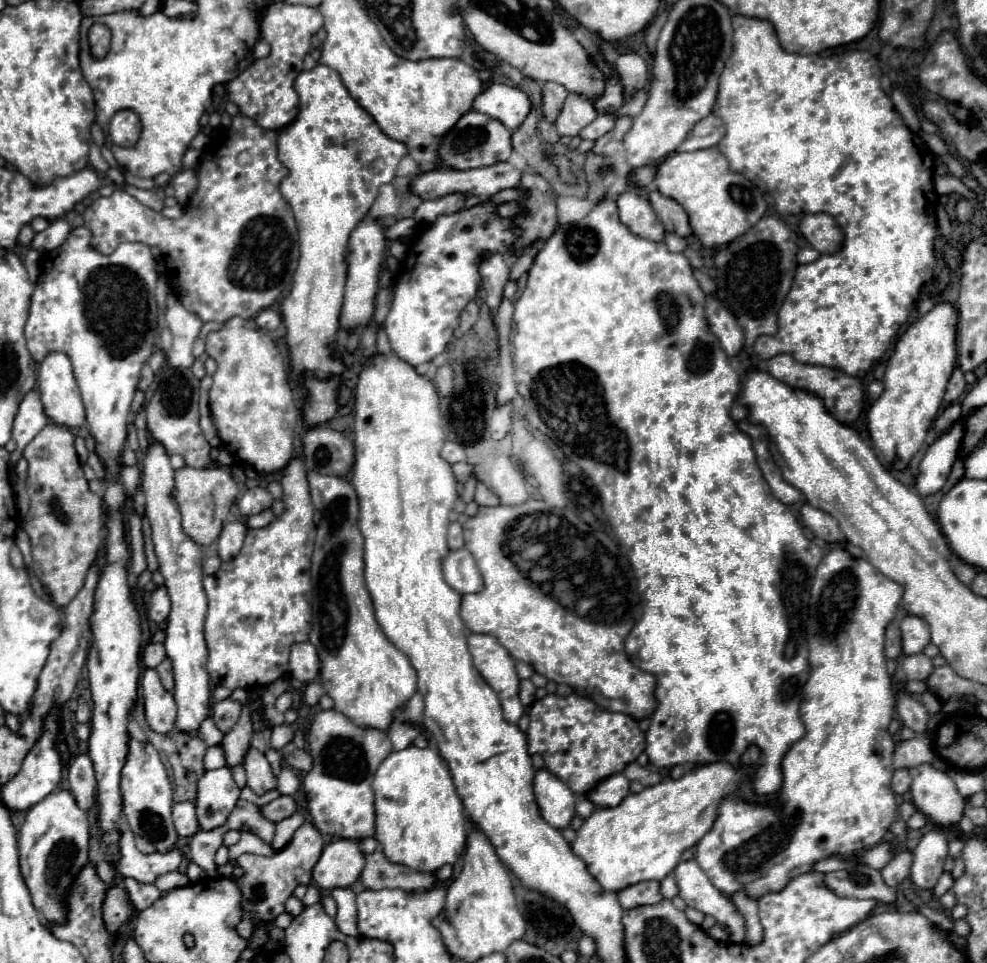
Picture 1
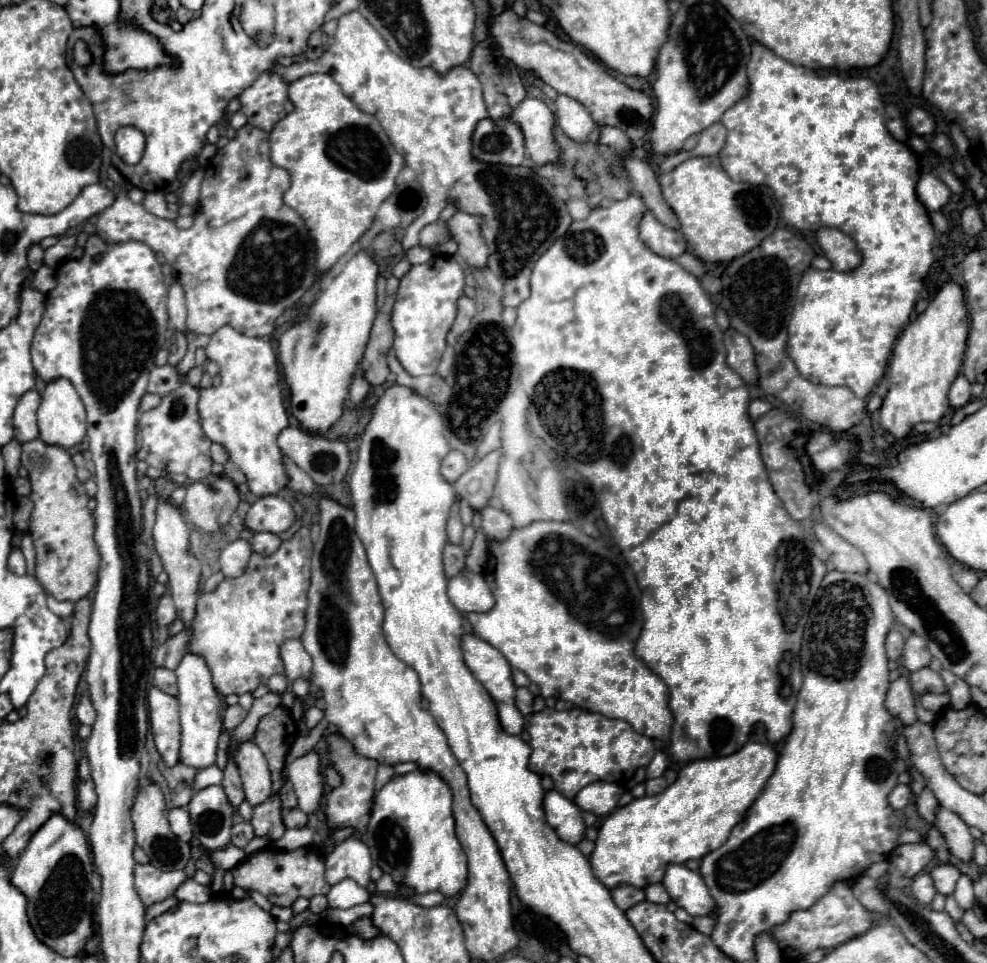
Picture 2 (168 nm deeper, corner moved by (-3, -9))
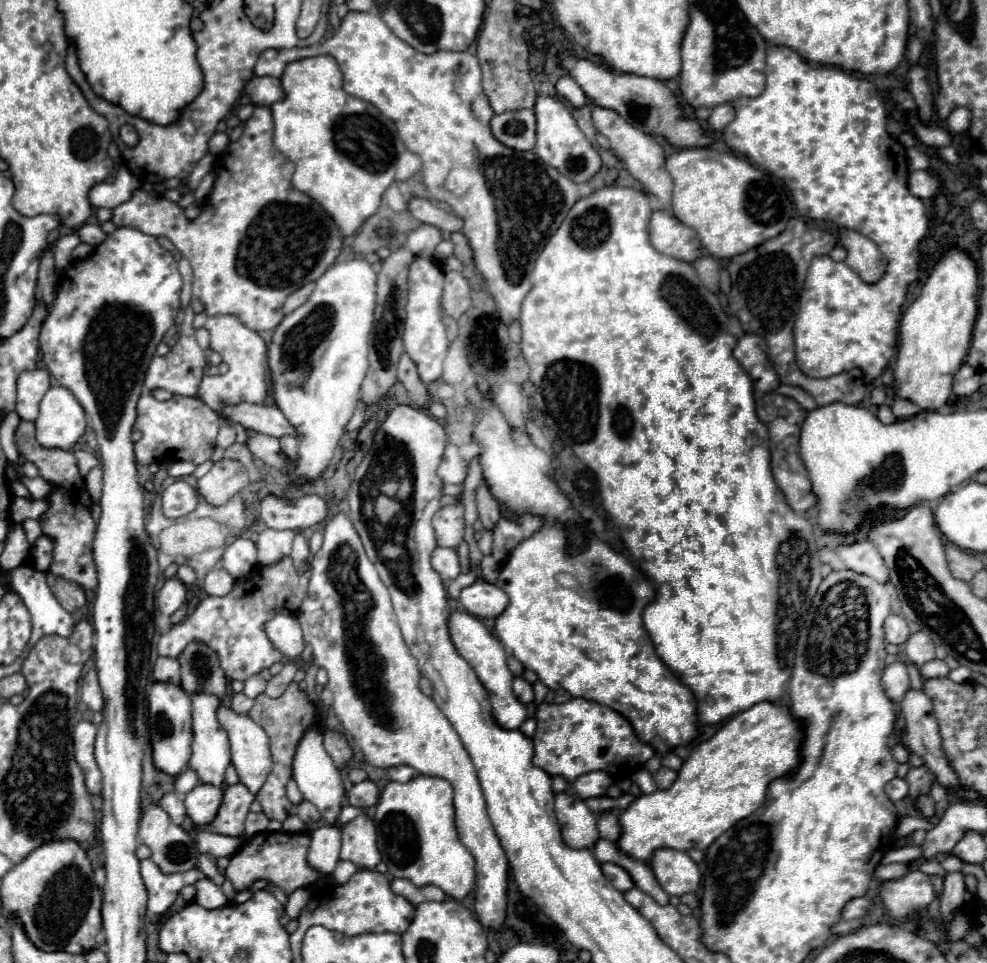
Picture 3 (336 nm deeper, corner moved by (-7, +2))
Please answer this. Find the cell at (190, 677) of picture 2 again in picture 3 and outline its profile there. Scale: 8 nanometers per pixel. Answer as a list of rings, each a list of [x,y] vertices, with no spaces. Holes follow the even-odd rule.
[[[190,693],[190,699],[192,699],[192,733],[194,733],[190,767],[198,773],[202,783],[222,785],[224,771],[230,763],[230,745],[228,745],[228,733],[220,727],[216,717],[220,699],[212,693]]]

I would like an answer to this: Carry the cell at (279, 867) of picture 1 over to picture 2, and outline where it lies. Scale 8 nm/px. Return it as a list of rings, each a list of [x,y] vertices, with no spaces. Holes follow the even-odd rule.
[[[316,846],[298,848],[292,852],[282,852],[272,848],[260,850],[248,856],[242,864],[238,864],[232,870],[232,876],[234,876],[234,886],[264,892],[264,896],[276,906],[292,906],[292,902],[298,896],[312,898],[316,894],[326,894],[330,890],[330,884],[324,878],[324,860]]]

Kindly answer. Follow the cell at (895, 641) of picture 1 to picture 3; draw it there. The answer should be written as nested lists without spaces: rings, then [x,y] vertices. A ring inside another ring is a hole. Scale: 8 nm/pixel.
[[[896,613],[886,619],[884,631],[886,631],[886,641],[894,643],[894,645],[902,645],[910,637],[910,629],[908,629],[906,619]]]

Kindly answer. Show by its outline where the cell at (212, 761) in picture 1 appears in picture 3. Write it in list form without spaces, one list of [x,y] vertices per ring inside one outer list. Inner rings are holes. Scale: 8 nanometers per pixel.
[[[186,769],[186,771],[182,771],[182,773],[178,775],[174,787],[176,787],[178,793],[188,793],[188,791],[192,791],[198,783],[200,783],[200,779],[198,779],[196,771],[194,771],[194,769]]]

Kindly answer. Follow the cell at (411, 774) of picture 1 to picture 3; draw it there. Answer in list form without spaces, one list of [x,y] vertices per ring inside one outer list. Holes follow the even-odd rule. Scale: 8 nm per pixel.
[[[416,775],[406,783],[390,781],[374,807],[374,825],[382,861],[394,877],[410,879],[416,887],[436,885],[452,899],[462,899],[472,891],[474,857],[458,839],[452,785],[446,779]]]

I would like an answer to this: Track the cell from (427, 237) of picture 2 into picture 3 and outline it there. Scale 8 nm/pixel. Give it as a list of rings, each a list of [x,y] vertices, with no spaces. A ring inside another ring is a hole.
[[[420,225],[408,235],[406,247],[416,255],[416,257],[434,257],[434,247],[442,241],[442,231],[436,229],[434,225]]]

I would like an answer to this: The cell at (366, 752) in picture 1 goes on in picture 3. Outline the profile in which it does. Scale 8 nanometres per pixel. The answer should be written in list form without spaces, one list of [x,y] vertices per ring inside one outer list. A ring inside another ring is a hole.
[[[366,779],[362,783],[352,785],[352,789],[346,793],[346,799],[354,807],[372,807],[378,801],[378,787],[374,781]]]

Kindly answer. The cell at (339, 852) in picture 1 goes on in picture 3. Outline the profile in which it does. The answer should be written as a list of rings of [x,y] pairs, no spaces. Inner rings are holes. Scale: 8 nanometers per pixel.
[[[358,815],[344,827],[340,859],[356,863],[360,869],[374,869],[380,863],[376,829],[368,815]]]

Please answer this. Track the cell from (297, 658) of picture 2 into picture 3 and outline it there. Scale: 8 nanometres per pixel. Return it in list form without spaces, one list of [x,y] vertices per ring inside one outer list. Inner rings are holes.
[[[278,613],[266,623],[266,635],[276,649],[280,649],[288,659],[298,659],[304,651],[304,637],[298,619],[290,613]]]

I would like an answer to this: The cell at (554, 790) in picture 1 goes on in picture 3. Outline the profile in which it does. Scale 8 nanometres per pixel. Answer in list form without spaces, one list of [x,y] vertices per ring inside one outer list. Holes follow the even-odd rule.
[[[556,793],[554,811],[556,811],[558,825],[562,829],[562,837],[570,847],[590,849],[600,837],[596,829],[594,813],[586,807],[586,803],[580,797],[572,793]]]

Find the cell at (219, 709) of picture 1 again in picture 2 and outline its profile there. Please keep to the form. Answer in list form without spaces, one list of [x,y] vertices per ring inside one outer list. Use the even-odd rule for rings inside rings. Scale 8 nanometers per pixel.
[[[240,704],[228,706],[226,712],[224,712],[224,728],[226,728],[228,732],[232,732],[232,730],[246,718],[246,714],[248,714],[248,712],[246,712]]]

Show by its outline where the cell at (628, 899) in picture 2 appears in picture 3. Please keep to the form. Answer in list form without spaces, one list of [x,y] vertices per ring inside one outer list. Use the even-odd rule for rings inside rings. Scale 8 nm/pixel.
[[[604,863],[604,865],[602,865],[602,871],[604,871],[606,879],[608,879],[620,893],[626,893],[628,889],[634,887],[634,881],[632,881],[630,873],[628,873],[624,867],[620,867],[620,865],[616,865],[616,863]]]

